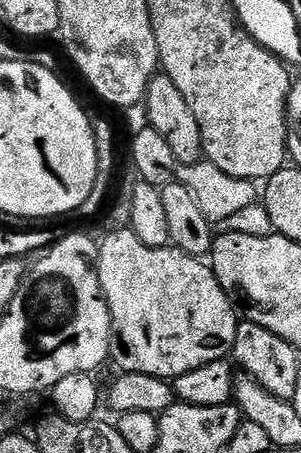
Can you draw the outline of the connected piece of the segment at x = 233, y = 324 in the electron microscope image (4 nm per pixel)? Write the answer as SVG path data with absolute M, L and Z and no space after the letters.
M118 227L110 232L114 233L108 234L104 239L101 238L96 258L96 268L102 294L106 297L108 311L110 312L110 357L112 361L119 365L119 370L128 373L143 373L144 375L152 375L163 379L173 379L196 367L204 367L204 363L223 360L233 350L240 317L234 314L233 303L235 304L235 302L232 300L231 294L227 293L222 284L216 279L213 268L205 260L192 257L175 247L164 249L148 247L129 227Z

